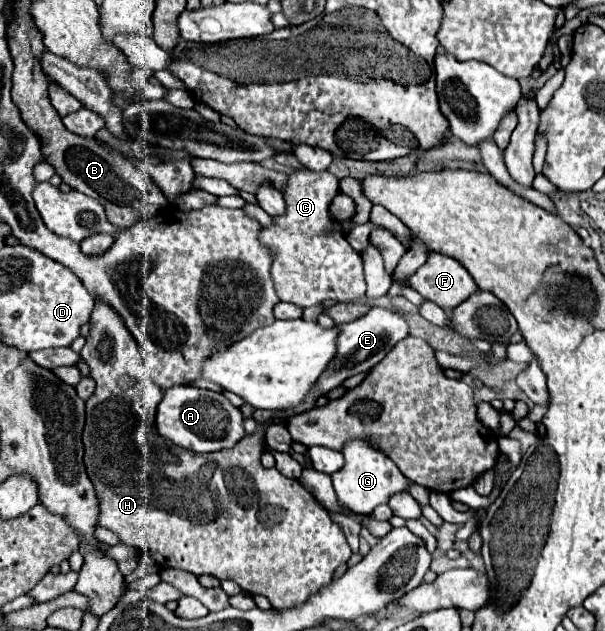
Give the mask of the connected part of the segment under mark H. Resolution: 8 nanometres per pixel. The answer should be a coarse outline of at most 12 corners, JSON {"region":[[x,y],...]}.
{"region":[[95,299],[99,525],[163,569],[301,605],[351,557],[257,423],[199,455]]}

